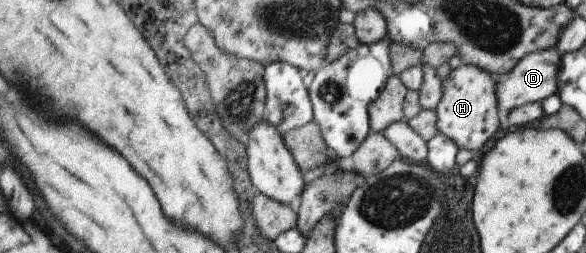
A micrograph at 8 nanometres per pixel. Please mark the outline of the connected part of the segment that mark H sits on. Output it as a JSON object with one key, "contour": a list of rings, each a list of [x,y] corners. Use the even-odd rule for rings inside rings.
{"contour":[[[461,63],[451,70],[444,78],[442,96],[435,108],[438,133],[452,140],[458,150],[470,150],[476,156],[476,151],[484,146],[500,124],[496,112],[497,90],[498,82],[494,82],[490,72],[478,68],[478,65]]]}

